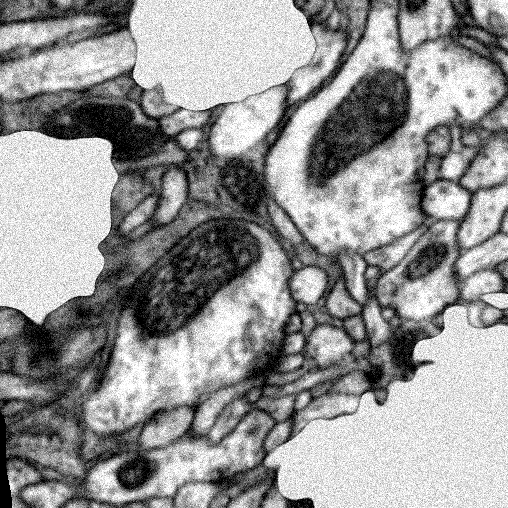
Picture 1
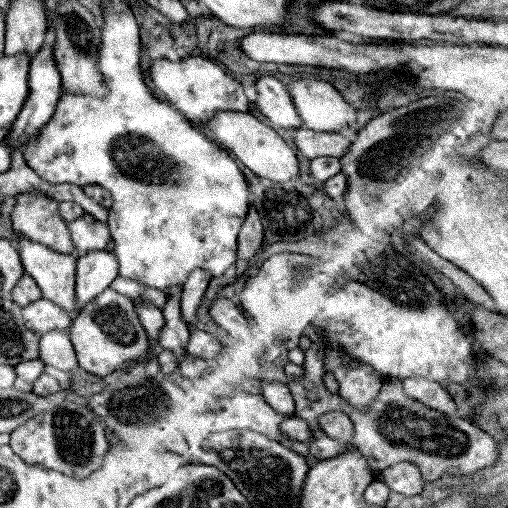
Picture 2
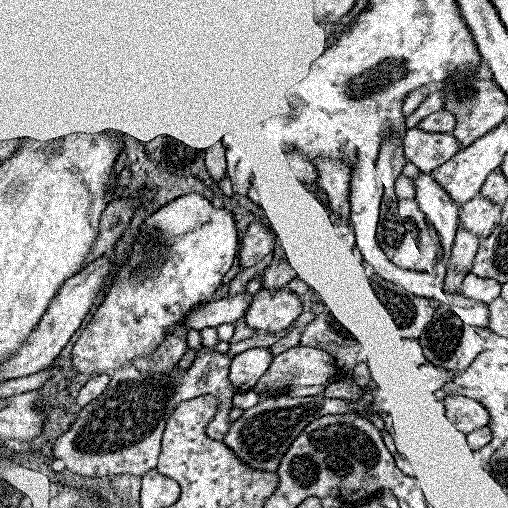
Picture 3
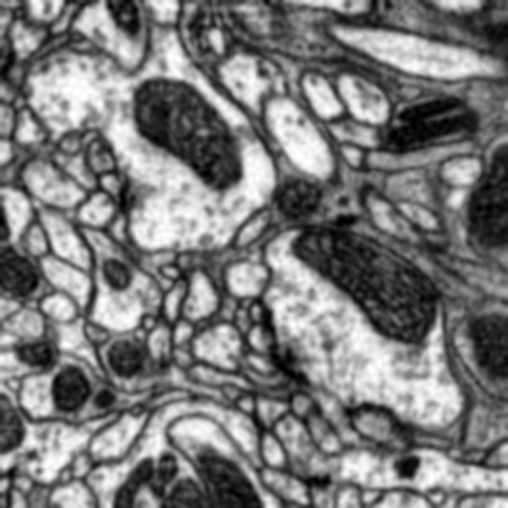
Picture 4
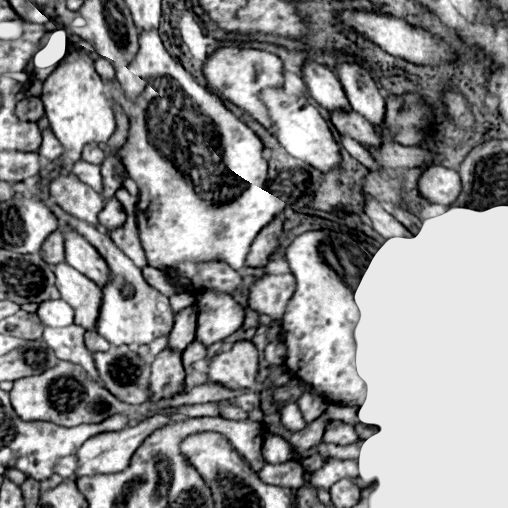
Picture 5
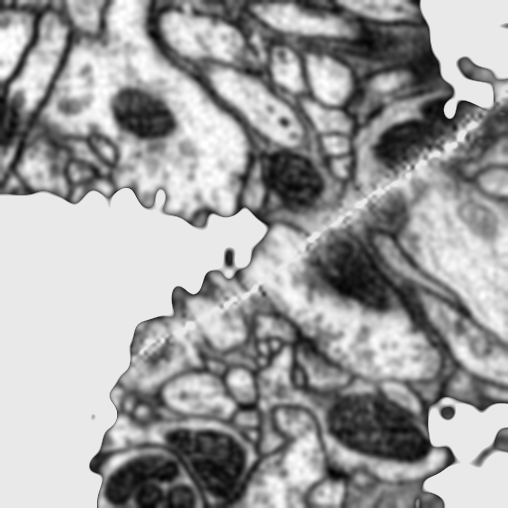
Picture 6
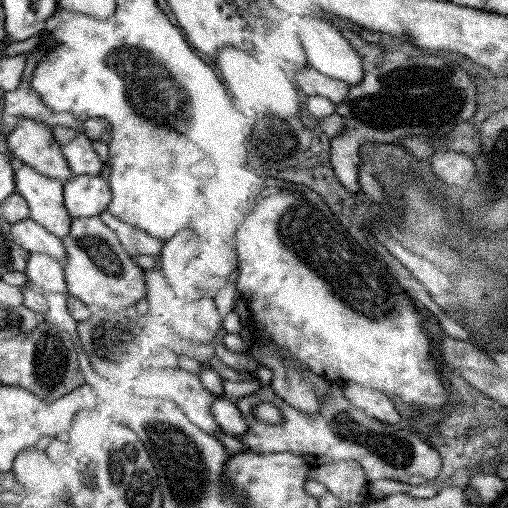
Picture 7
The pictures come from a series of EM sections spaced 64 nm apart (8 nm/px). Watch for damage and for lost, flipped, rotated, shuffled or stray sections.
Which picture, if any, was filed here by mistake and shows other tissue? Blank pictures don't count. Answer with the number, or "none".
none

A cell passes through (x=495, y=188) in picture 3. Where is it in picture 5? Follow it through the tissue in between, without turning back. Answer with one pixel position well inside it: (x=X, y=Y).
(x=54, y=251)

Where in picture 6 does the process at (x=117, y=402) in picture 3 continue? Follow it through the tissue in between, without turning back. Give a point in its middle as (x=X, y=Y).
(x=361, y=431)

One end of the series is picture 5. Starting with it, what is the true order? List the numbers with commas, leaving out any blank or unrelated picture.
5, 4, 1, 7, 2, 6, 3

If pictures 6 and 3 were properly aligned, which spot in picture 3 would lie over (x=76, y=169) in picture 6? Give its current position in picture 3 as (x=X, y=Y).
(x=446, y=117)

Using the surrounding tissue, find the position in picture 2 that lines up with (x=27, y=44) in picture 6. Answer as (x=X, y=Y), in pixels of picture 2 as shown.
(x=18, y=99)

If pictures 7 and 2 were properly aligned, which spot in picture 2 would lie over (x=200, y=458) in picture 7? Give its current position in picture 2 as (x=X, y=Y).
(x=291, y=476)

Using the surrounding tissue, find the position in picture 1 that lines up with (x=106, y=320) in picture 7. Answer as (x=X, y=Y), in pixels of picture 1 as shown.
(x=417, y=325)

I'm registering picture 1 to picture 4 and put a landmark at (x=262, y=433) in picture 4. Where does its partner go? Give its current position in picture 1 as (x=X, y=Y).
(x=283, y=426)

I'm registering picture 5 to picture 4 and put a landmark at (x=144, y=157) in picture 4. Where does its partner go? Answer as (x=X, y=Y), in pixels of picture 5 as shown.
(x=151, y=171)

